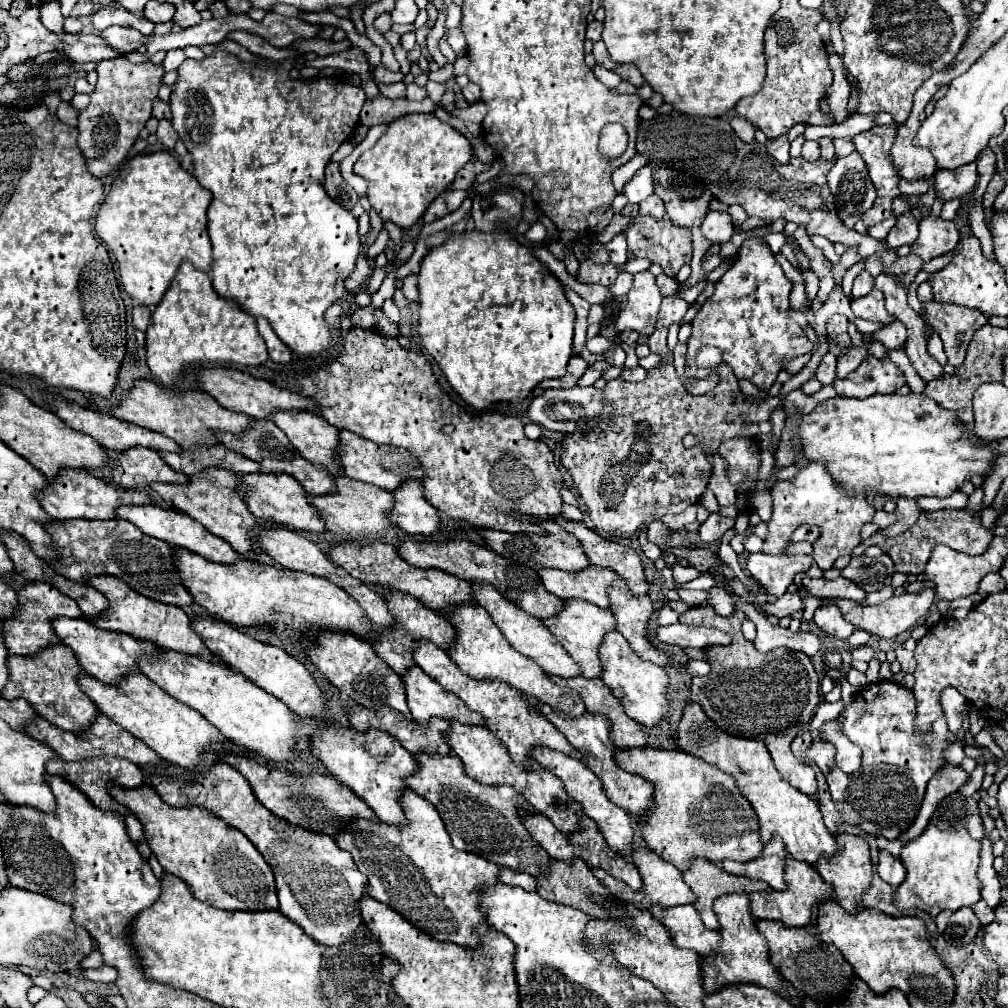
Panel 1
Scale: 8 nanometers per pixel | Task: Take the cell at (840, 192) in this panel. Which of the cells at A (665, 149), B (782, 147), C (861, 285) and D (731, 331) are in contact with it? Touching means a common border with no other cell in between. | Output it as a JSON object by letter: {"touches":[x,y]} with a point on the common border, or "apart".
{"A":{"touches":[833,198]},"B":"apart","C":"apart","D":"apart"}

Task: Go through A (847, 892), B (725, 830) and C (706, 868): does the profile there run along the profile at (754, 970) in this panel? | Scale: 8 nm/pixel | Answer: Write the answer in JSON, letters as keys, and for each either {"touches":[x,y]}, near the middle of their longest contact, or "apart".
{"A":"apart","B":"apart","C":{"touches":[718,899]}}

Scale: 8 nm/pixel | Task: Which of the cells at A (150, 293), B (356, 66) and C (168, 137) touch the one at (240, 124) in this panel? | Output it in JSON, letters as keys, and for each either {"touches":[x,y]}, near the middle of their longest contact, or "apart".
{"A":{"touches":[207,217]},"B":{"touches":[364,91]},"C":{"touches":[174,129]}}

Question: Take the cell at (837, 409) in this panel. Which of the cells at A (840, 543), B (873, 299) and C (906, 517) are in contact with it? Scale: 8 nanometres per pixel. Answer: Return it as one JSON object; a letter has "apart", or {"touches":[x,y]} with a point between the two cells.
{"A":{"touches":[837,480]},"B":"apart","C":{"touches":[905,497]}}

